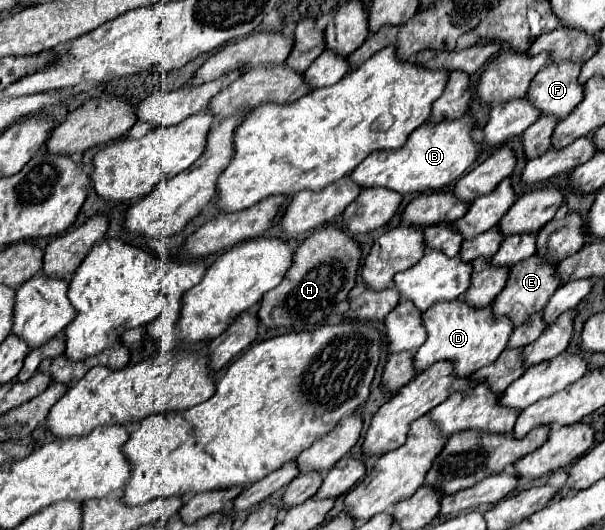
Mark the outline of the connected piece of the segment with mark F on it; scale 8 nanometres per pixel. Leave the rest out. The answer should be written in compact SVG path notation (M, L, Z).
M578 61L548 63L528 89L530 101L542 113L564 119L584 99L584 85L578 83L580 67L582 63Z

